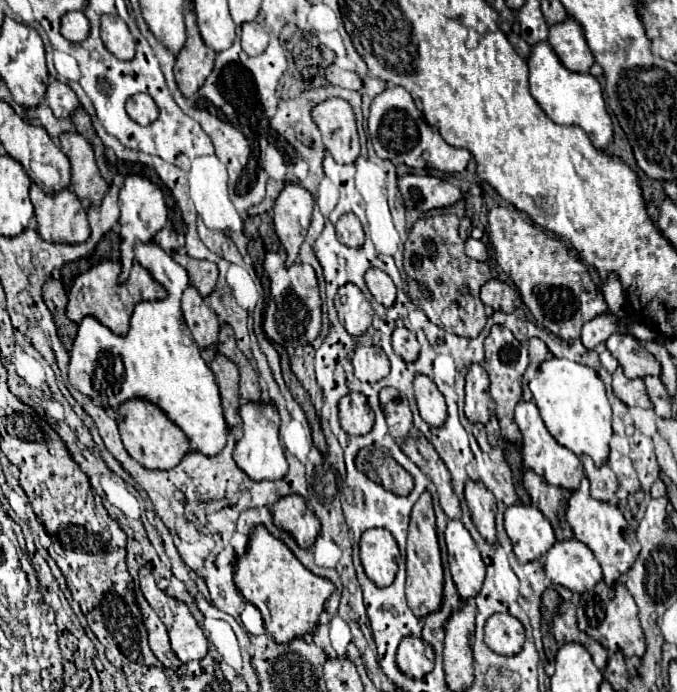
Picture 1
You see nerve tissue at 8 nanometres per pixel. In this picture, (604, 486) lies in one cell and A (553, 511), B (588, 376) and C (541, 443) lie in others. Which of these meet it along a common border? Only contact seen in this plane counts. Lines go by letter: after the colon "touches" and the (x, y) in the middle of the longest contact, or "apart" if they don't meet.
A: apart
B: touches (593, 460)
C: touches (582, 466)

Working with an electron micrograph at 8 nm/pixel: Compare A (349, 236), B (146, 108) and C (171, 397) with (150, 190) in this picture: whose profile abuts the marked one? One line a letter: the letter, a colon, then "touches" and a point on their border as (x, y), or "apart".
A: apart
B: apart
C: touches (136, 245)

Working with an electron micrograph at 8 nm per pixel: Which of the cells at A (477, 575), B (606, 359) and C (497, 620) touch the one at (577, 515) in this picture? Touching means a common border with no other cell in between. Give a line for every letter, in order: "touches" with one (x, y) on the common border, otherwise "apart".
A: apart
B: apart
C: apart

